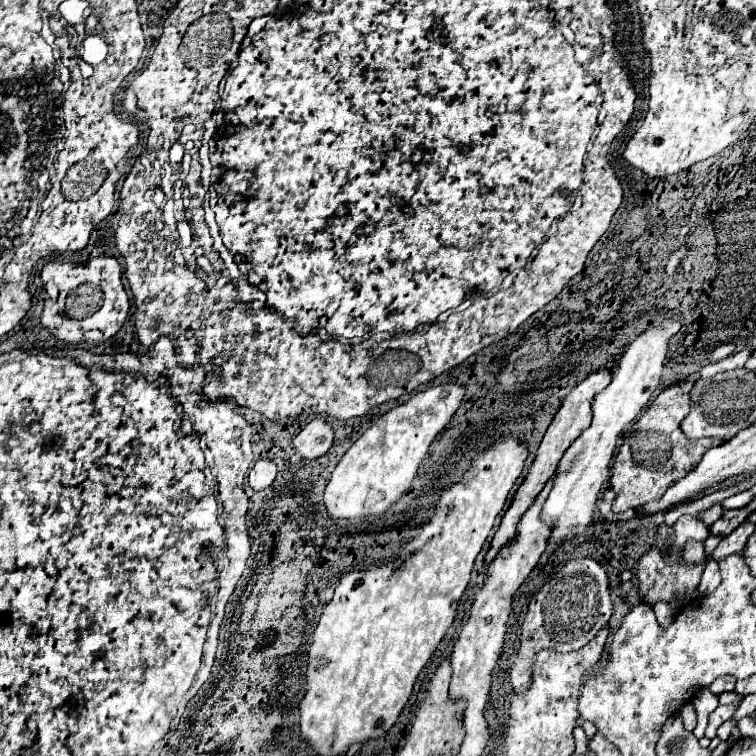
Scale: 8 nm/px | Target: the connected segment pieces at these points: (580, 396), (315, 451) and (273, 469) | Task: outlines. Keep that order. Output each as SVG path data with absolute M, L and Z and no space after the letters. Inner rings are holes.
M606 366L606 368L600 368L600 370L592 372L592 374L590 374L584 382L580 382L580 384L566 396L566 400L562 402L560 410L556 412L552 424L548 426L544 438L542 438L542 442L540 442L540 446L538 446L536 460L532 462L528 476L526 476L524 482L520 484L518 492L514 494L514 500L512 500L510 508L506 510L506 514L504 514L504 518L502 518L502 522L500 522L500 528L496 530L496 534L494 534L492 542L490 542L490 548L488 548L486 558L484 558L484 572L488 570L488 564L492 564L492 560L494 560L496 554L500 552L500 548L504 548L504 544L510 544L510 542L516 538L516 528L518 528L520 518L522 518L524 512L532 506L532 502L536 500L536 496L538 496L540 490L544 488L544 484L554 476L556 466L558 466L562 454L564 454L564 452L568 450L568 446L582 434L582 430L586 430L586 428L590 426L590 420L592 420L592 398L594 398L600 390L604 390L604 388L608 386L608 382L610 382L610 368L612 368L612 366Z
M314 418L308 422L292 440L294 450L304 458L318 458L330 450L334 432L324 418Z
M258 460L254 464L254 468L250 470L250 474L248 474L248 484L250 484L250 488L254 492L266 490L268 486L272 486L277 473L278 470L274 462L270 462L270 460Z

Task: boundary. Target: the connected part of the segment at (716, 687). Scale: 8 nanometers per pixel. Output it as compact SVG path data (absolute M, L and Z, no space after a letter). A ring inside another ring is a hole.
M720 676L720 678L714 680L708 688L710 688L712 694L722 694L722 692L734 690L734 684L736 684L736 678L732 678L732 676Z

